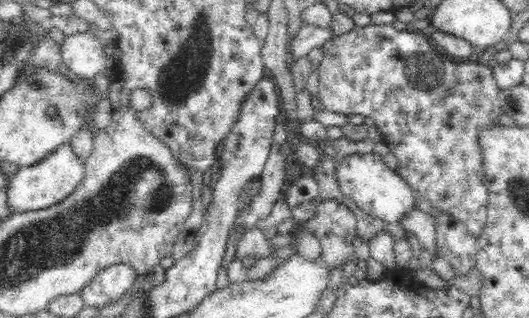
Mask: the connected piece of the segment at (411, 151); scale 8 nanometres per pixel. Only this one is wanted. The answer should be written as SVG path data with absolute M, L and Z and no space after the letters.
M371 22L363 27L355 25L349 32L331 37L331 40L323 43L322 48L323 59L321 60L321 64L319 64L319 68L317 68L320 84L317 96L322 102L324 110L339 114L343 113L347 116L358 114L373 118L374 124L377 125L379 132L381 132L382 141L386 143L389 151L397 158L397 175L405 181L407 187L413 191L413 194L416 194L423 200L427 200L433 208L437 208L441 213L449 214L453 219L460 221L473 237L477 238L481 236L483 230L486 228L488 199L486 196L485 181L482 180L482 153L477 142L477 131L480 128L495 123L498 124L498 116L502 114L500 112L501 105L498 102L500 88L492 75L491 68L480 64L475 58L468 62L453 62L448 56L437 53L422 33L417 33L414 29L407 31L397 30L394 25L389 24L375 24Z

